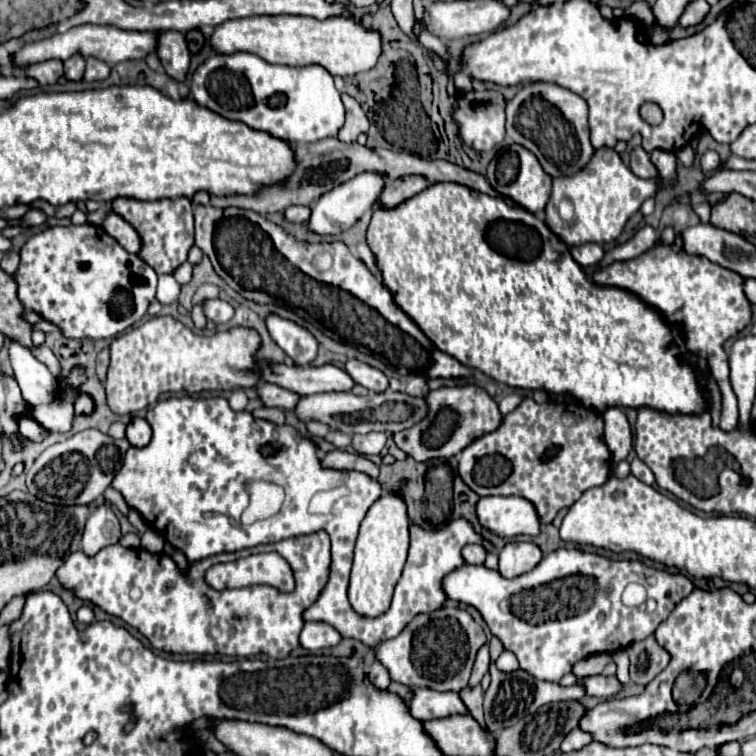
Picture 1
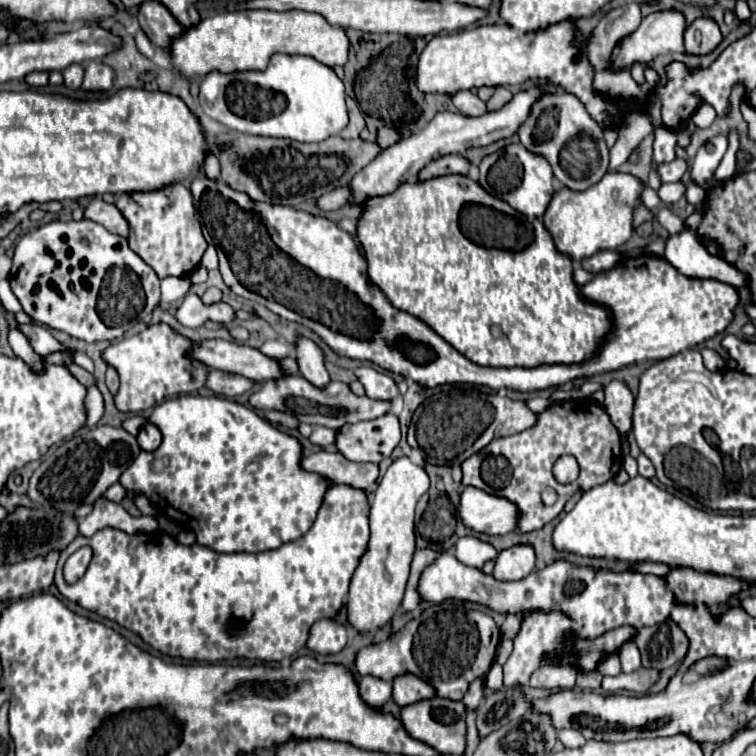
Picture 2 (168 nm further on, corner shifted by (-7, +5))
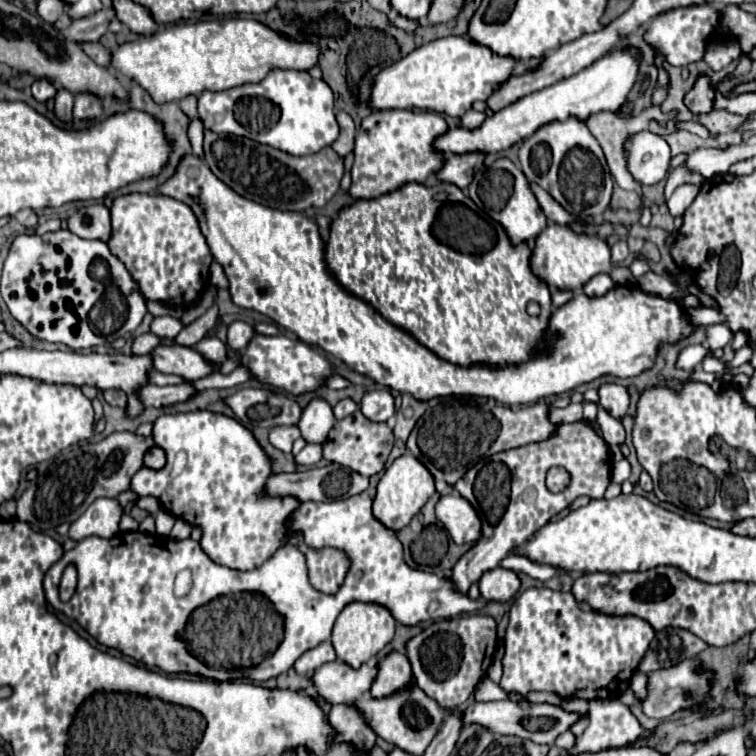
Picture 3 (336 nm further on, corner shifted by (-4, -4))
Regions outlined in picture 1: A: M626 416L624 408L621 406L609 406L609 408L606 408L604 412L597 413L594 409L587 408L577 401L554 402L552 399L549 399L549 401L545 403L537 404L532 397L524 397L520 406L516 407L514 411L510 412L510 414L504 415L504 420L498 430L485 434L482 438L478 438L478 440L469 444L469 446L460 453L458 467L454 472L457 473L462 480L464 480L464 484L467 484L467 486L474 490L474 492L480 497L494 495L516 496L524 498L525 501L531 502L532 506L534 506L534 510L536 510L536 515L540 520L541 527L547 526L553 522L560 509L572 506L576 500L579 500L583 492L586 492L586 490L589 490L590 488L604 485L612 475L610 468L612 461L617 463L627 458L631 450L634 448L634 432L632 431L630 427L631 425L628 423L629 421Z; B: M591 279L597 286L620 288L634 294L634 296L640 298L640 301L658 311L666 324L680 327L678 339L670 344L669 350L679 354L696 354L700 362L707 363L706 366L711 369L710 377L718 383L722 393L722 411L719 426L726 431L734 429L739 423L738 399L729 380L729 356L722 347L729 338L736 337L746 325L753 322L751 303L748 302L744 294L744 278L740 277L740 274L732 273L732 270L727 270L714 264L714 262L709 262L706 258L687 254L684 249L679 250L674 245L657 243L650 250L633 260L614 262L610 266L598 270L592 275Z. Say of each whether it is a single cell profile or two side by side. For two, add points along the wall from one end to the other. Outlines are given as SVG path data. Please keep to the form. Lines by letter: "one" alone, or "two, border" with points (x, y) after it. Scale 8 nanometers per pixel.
A: two, border (601, 413), (603, 421), (602, 438), (613, 460)
B: one

